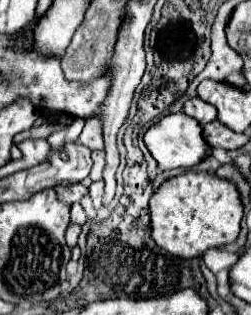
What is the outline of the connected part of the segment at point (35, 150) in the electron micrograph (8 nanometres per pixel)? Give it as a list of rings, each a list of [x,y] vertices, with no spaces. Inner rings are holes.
[[[23,140],[21,144],[17,144],[19,150],[23,152],[19,164],[21,164],[21,170],[27,170],[31,166],[37,166],[41,162],[45,162],[51,154],[51,146],[47,140]]]

